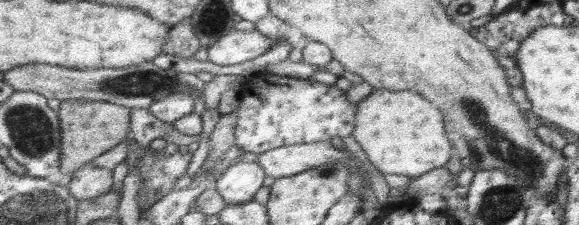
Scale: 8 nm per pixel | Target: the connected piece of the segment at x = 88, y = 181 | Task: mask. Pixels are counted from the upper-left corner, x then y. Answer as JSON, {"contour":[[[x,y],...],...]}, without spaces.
{"contour":[[[87,163],[72,173],[67,187],[80,201],[99,198],[113,189],[113,173]]]}

